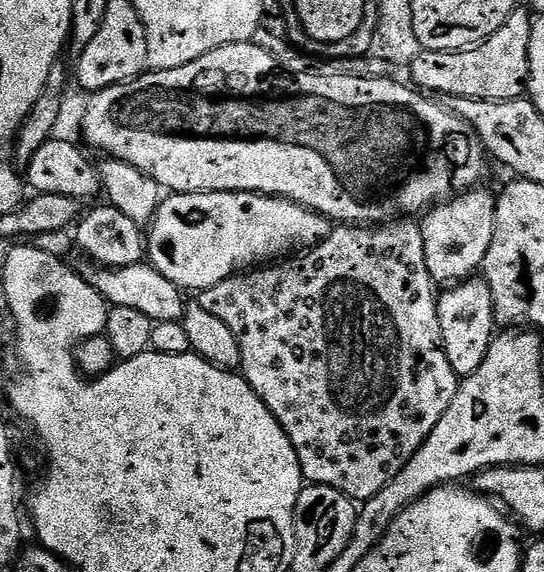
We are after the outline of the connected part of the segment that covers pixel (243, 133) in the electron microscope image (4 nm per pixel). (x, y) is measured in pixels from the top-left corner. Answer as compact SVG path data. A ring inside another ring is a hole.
M231 42L225 46L214 48L210 52L203 54L198 60L194 60L190 64L182 64L182 68L170 68L169 70L148 70L140 75L138 78L131 78L129 82L123 82L117 86L110 88L102 88L95 91L88 99L88 107L86 108L86 118L83 129L83 141L89 142L96 150L101 150L104 156L108 158L117 158L120 162L130 164L134 168L138 168L138 172L142 172L146 176L150 176L157 182L157 184L165 191L172 194L229 194L235 190L242 192L254 192L255 194L273 194L276 198L288 198L292 202L302 204L311 210L317 210L318 213L324 215L325 218L331 220L336 224L383 224L396 219L401 216L417 216L423 215L429 208L453 197L454 191L463 192L469 188L475 187L476 182L484 174L484 158L486 159L486 151L480 138L474 132L474 128L468 125L464 119L459 118L457 114L452 113L447 105L439 106L431 97L425 96L419 89L413 88L411 85L405 84L403 86L400 82L395 82L392 76L361 76L356 72L323 72L320 74L316 70L299 70L288 63L278 60L276 56L272 56L270 52L265 49L256 47L251 42Z

